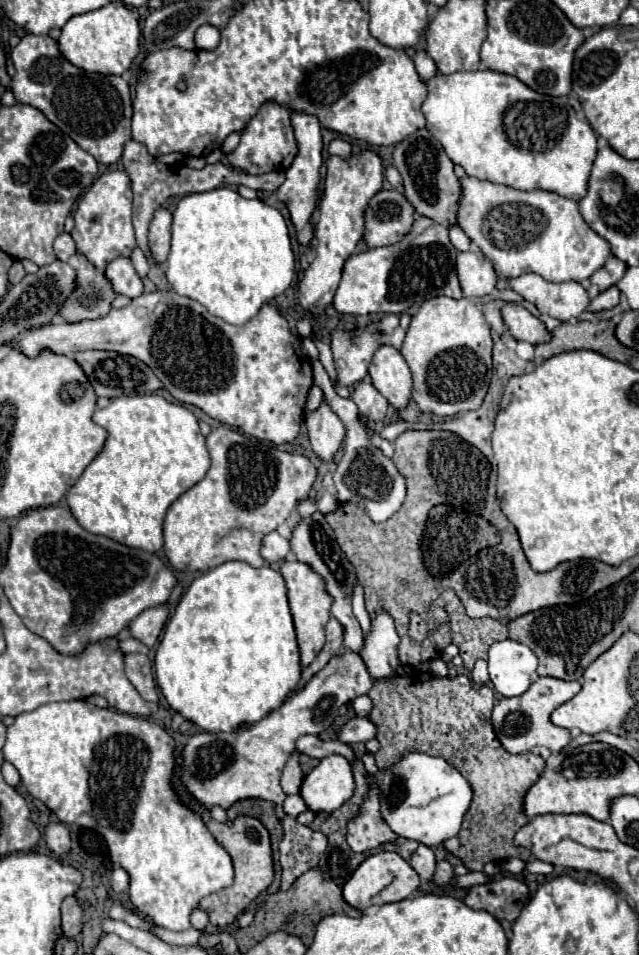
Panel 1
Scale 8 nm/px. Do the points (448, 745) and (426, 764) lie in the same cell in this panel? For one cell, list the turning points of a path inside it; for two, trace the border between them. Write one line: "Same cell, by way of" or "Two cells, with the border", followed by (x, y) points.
Two cells, with the border (399, 763), (399, 760), (402, 760), (403, 756), (407, 755), (407, 752), (422, 752), (445, 759), (460, 772)

